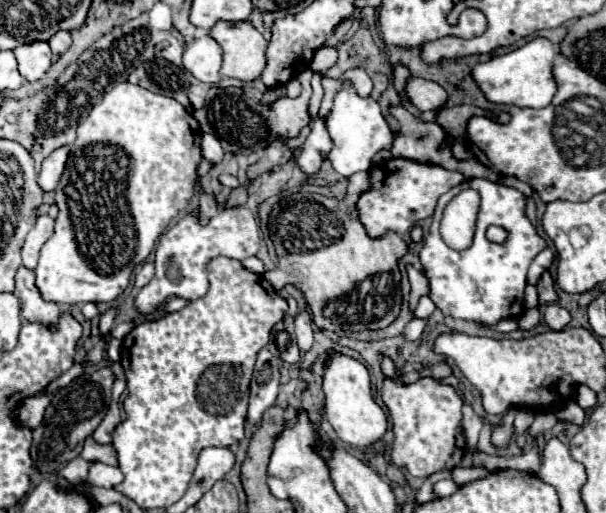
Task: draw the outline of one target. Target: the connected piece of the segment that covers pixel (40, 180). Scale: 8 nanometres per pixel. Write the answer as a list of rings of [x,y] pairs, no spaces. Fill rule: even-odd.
[[[57,148],[57,152],[53,152],[41,166],[41,172],[37,176],[37,184],[43,192],[49,192],[49,190],[55,190],[57,188],[57,182],[65,170],[65,160],[69,156],[69,148]]]

